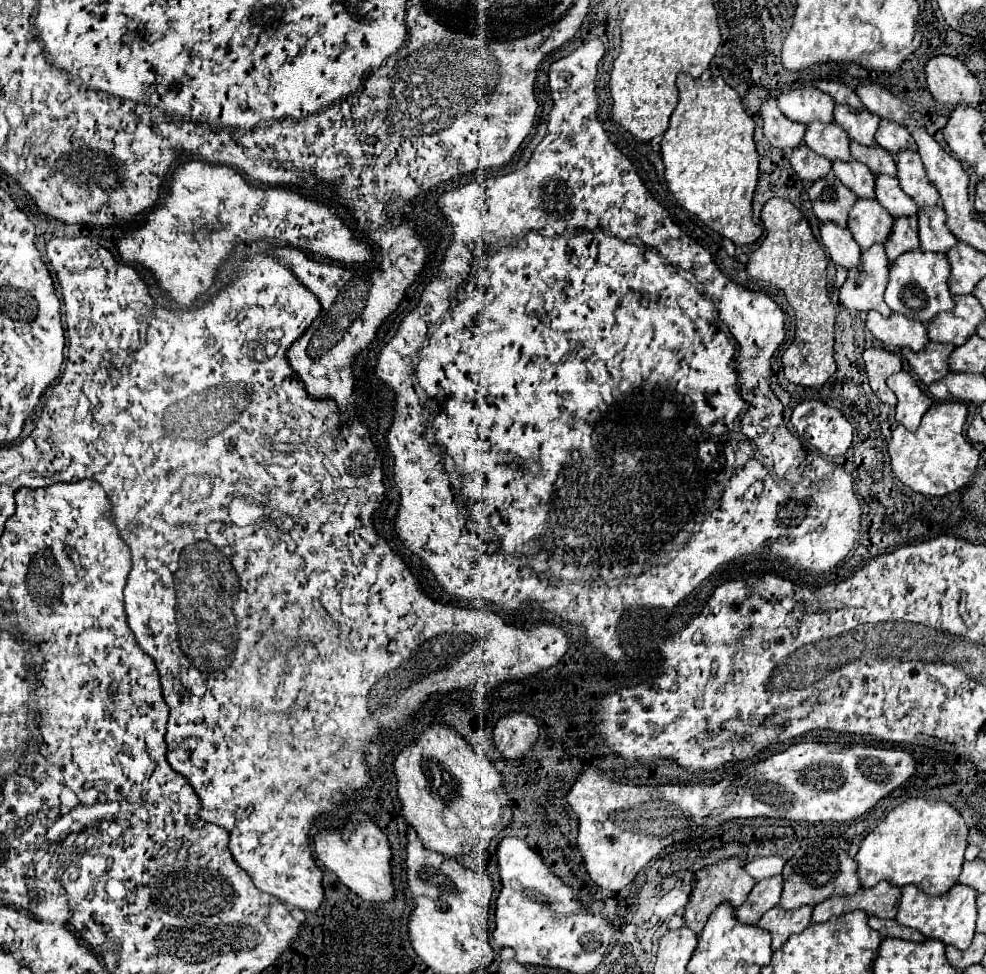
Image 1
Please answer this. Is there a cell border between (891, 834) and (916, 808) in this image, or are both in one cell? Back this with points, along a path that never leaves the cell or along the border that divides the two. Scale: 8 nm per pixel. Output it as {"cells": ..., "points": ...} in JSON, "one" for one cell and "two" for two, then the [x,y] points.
{"cells":"one","points":[[907,823]]}

